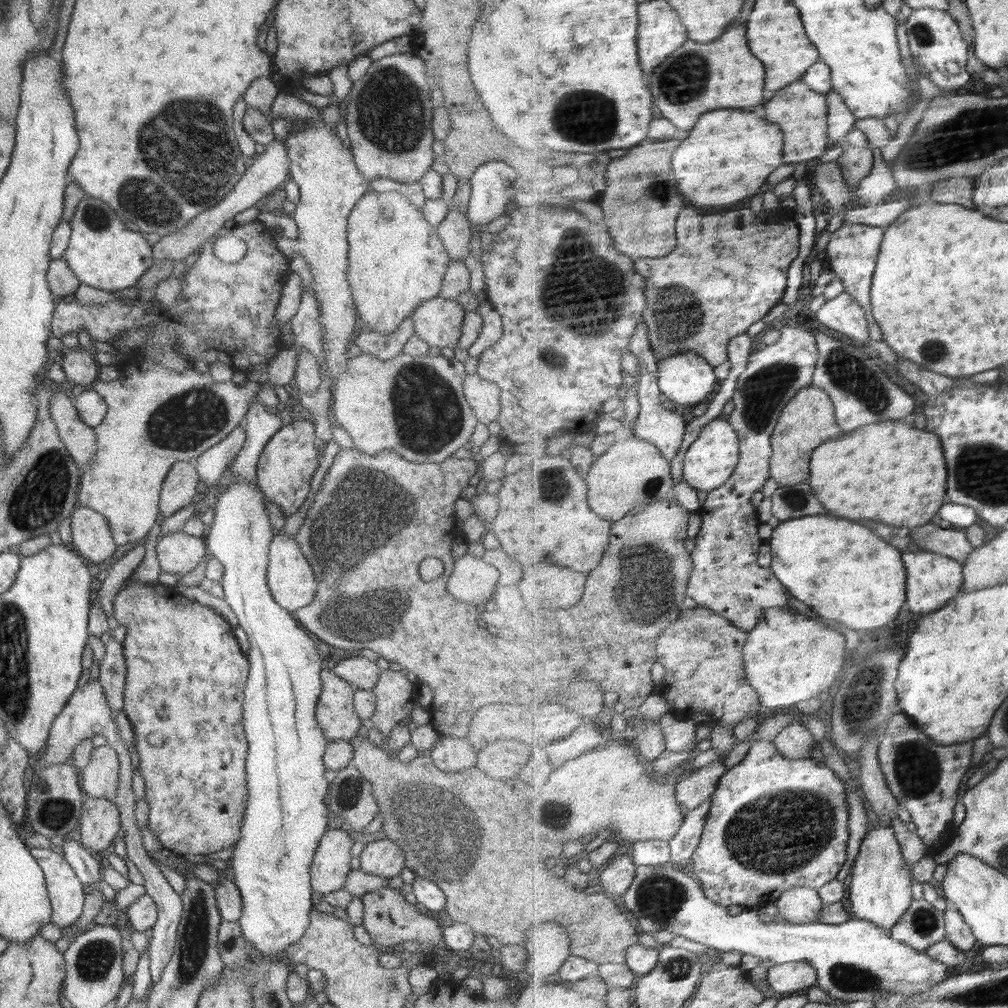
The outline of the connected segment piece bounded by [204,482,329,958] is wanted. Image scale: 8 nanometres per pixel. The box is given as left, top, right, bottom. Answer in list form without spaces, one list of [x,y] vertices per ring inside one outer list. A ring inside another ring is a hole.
[[[234,482],[222,493],[216,506],[216,515],[208,536],[204,538],[207,553],[223,567],[221,580],[224,600],[238,618],[239,626],[248,635],[249,675],[244,690],[243,725],[248,750],[245,762],[248,800],[240,828],[240,840],[233,847],[232,868],[234,883],[240,891],[243,907],[239,918],[246,941],[266,957],[278,955],[296,943],[308,929],[312,911],[310,865],[314,853],[328,830],[328,807],[325,800],[329,782],[324,778],[322,760],[328,741],[318,726],[315,706],[322,692],[320,680],[320,654],[306,630],[298,628],[296,621],[272,598],[267,585],[270,541],[277,531],[270,527],[263,494],[257,484]]]

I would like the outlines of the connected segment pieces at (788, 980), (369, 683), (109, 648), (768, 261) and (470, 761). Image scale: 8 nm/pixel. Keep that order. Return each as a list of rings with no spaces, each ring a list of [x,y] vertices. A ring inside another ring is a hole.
[[[810,961],[775,964],[769,973],[768,986],[778,993],[792,994],[819,983],[819,969]]]
[[[365,656],[346,658],[334,668],[336,676],[349,682],[355,688],[368,691],[376,686],[380,673],[381,670],[376,663]]]
[[[111,634],[111,640],[105,646],[106,656],[102,657],[102,662],[99,664],[99,678],[102,685],[104,685],[104,693],[106,693],[110,710],[120,712],[123,710],[124,676],[126,676],[126,662],[122,658],[123,644],[116,642]]]
[[[686,208],[676,224],[678,250],[666,258],[636,260],[636,270],[648,284],[650,318],[646,322],[659,363],[674,354],[694,350],[710,364],[722,366],[730,360],[730,342],[783,303],[793,262],[801,255],[799,222],[793,219],[782,224],[744,224],[740,222],[742,212],[700,214],[696,208]],[[680,310],[688,310],[692,320],[678,320]]]
[[[440,737],[427,754],[441,772],[456,772],[476,764],[476,752],[466,738]]]

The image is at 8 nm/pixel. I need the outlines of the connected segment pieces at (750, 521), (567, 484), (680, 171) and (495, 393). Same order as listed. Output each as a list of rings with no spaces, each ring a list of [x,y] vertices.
[[[786,325],[782,332],[780,342],[755,351],[738,382],[734,394],[736,410],[728,419],[742,439],[742,460],[724,487],[709,492],[703,506],[702,530],[695,539],[697,546],[692,554],[696,569],[688,587],[689,596],[698,606],[711,608],[750,632],[759,626],[768,608],[794,609],[789,588],[774,569],[762,568],[758,564],[760,548],[767,541],[758,534],[762,523],[752,503],[755,494],[762,492],[768,478],[772,477],[773,435],[780,417],[800,391],[815,384],[820,360],[818,339],[810,329]]]
[[[541,461],[540,468],[532,468],[528,462],[517,463],[517,469],[508,478],[505,478],[501,490],[496,495],[499,499],[497,512],[492,530],[494,538],[507,556],[514,558],[520,564],[534,564],[534,562],[550,562],[560,564],[568,568],[576,568],[578,572],[594,572],[602,558],[606,556],[606,550],[610,548],[612,538],[612,520],[604,520],[602,516],[590,508],[588,502],[588,484],[584,482],[578,468],[544,468]]]
[[[716,110],[704,116],[692,136],[674,154],[680,190],[700,206],[736,204],[756,196],[770,174],[784,164],[786,136],[779,124],[770,124],[758,112]]]
[[[476,373],[464,375],[463,394],[482,424],[488,424],[498,418],[501,411],[500,391],[497,384],[480,378]]]

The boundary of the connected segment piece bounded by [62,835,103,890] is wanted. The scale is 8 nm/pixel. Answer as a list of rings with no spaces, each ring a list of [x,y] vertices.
[[[70,835],[65,838],[62,848],[63,857],[72,867],[83,886],[88,886],[93,890],[98,889],[98,882],[103,880],[98,860],[87,852],[79,841],[72,839]]]

